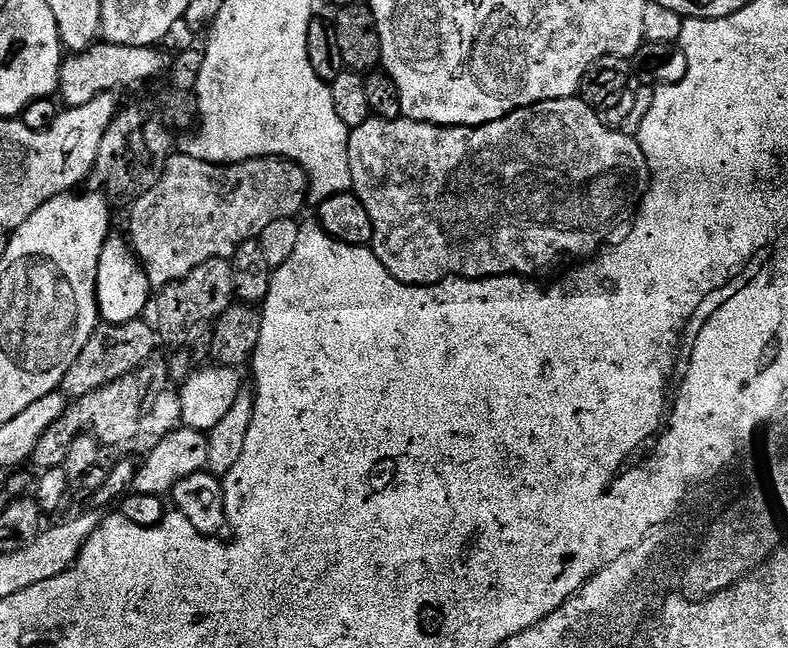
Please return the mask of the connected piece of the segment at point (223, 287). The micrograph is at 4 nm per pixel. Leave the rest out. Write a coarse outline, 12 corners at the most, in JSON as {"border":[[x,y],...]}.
{"border":[[211,260],[159,293],[161,333],[184,346],[232,307],[237,269]]}

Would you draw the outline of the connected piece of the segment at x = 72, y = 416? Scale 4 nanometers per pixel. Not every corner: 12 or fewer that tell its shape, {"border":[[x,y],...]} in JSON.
{"border":[[169,369],[137,372],[71,401],[38,442],[31,463],[61,469],[92,431],[124,444],[167,390]]}

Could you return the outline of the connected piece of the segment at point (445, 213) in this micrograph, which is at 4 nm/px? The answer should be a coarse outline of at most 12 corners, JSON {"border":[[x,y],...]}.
{"border":[[571,96],[371,118],[355,195],[403,284],[592,258],[650,187]]}

